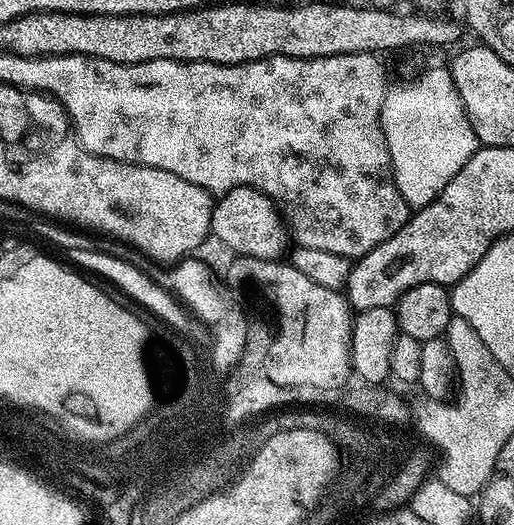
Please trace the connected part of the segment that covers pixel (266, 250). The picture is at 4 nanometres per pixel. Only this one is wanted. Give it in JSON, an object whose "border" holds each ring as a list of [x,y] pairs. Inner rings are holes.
{"border":[[[233,188],[214,203],[211,232],[230,248],[230,253],[239,256],[276,260],[286,251],[287,229],[277,205],[254,188]]]}

